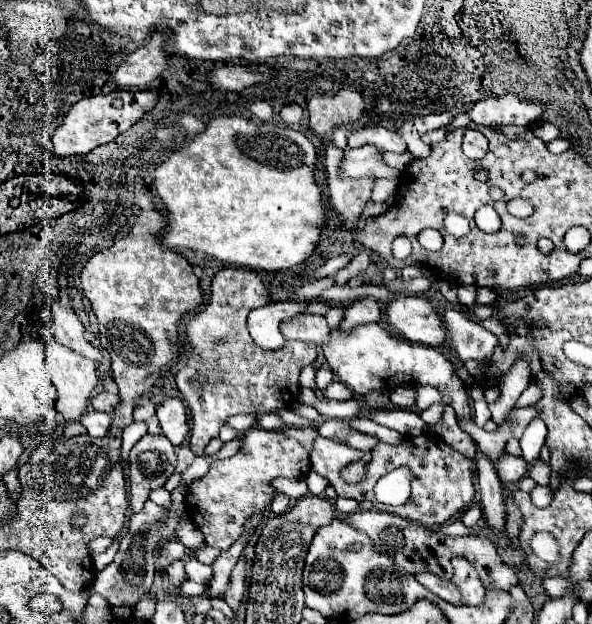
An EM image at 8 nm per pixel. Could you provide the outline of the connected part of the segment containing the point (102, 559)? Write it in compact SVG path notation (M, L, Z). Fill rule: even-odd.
M113 543L105 553L99 553L99 555L93 557L93 563L95 563L95 569L97 569L97 571L101 571L105 565L109 565L109 563L113 561L113 557L115 557L115 553L117 553L117 547L119 547L119 545Z

